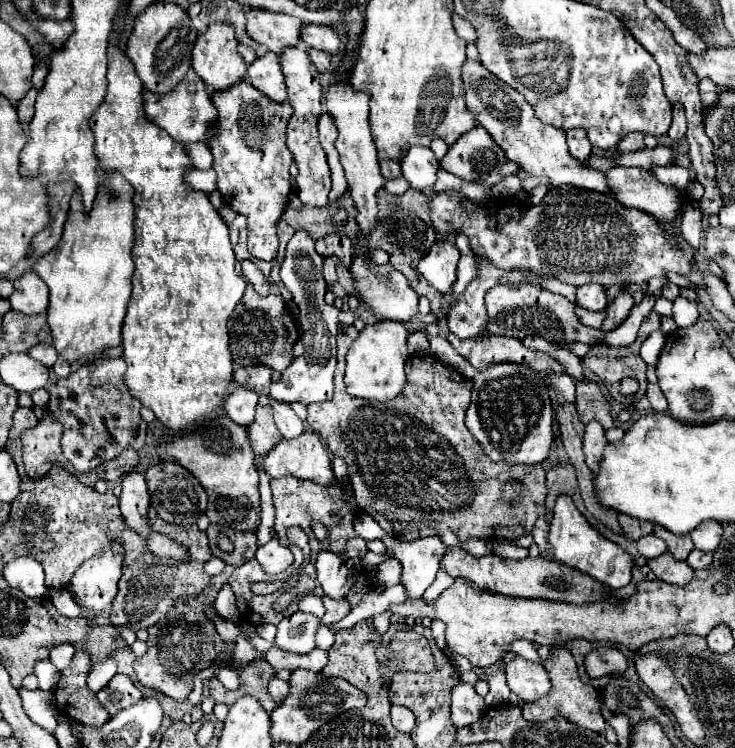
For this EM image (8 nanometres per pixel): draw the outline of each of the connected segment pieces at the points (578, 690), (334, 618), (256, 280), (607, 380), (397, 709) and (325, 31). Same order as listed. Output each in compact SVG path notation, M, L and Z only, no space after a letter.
M551 646L551 654L549 658L543 662L543 666L549 672L551 678L551 690L547 696L535 700L535 702L527 702L523 704L523 718L529 722L545 722L553 716L565 716L569 722L581 726L581 728L589 728L595 732L603 732L605 728L605 720L601 714L601 700L599 700L599 691L590 684L583 684L579 680L577 674L577 664L569 652L567 646Z
M321 596L321 600L323 600L323 604L325 604L325 614L323 614L323 618L321 618L321 622L323 624L333 624L333 622L339 622L341 618L345 618L347 614L349 614L349 610L351 610L351 604L347 602L347 598L341 598L341 600L333 600L333 598L329 598L329 596Z
M243 260L241 270L243 270L243 276L255 286L257 294L269 294L269 282L267 282L267 278L263 276L263 272L257 268L257 264L253 260Z
M651 312L647 318L645 318L645 322L641 324L641 328L639 328L639 336L637 336L637 340L631 344L631 346L623 346L623 348L613 348L613 346L607 346L607 344L597 344L597 346L591 346L589 348L589 352L583 356L583 362L585 362L585 366L603 382L603 386L607 388L607 392L617 400L617 402L621 402L621 404L633 404L633 396L621 396L619 394L619 382L625 378L625 376L631 376L631 378L637 378L639 380L639 392L637 392L637 396L635 398L641 398L643 394L645 394L645 390L647 390L647 380L645 380L645 370L647 370L647 364L641 360L641 356L639 356L639 348L641 348L641 344L645 342L645 338L651 334L651 332L655 332L655 330L659 330L661 328L661 320L659 320L659 314L657 312Z
M393 706L391 708L391 720L393 720L393 726L401 732L411 732L413 724L415 724L413 712L407 710L405 706Z
M303 24L301 26L301 40L309 48L317 48L317 50L323 50L327 54L337 54L339 52L339 36L329 26Z

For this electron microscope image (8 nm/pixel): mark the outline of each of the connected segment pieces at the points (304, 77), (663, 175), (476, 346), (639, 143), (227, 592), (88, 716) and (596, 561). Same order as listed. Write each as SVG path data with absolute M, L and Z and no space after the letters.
M289 46L281 52L281 70L289 88L289 102L293 106L293 116L287 126L287 146L295 156L295 162L299 166L297 174L297 196L301 198L303 204L309 206L325 206L327 196L331 190L331 176L329 176L329 166L325 158L325 150L319 144L319 134L317 134L317 120L321 116L321 84L319 84L319 72L313 66L313 62L307 56L305 46Z
M653 166L652 171L661 183L679 188L679 190L685 190L691 181L688 169L680 166Z
M453 334L447 336L447 340L451 342L451 346L463 356L467 358L473 368L477 370L485 370L485 366L495 364L495 362L521 362L527 366L533 366L533 370L537 370L543 378L545 378L545 370L565 370L555 358L525 348L521 344L521 340L517 338L505 338L505 336L489 336L489 338L467 338L461 340Z
M637 132L627 134L627 138L623 138L623 140L617 144L617 150L619 150L619 152L641 150L641 148L645 148L645 144L643 144L643 134L637 134Z
M223 586L215 598L215 610L223 620L233 620L237 615L237 601L231 586Z
M77 650L71 664L61 670L61 678L55 688L55 708L61 708L63 714L75 722L81 722L91 728L101 728L109 714L97 702L95 692L87 688L87 674L93 662L87 652Z
M559 496L555 508L553 508L553 518L551 518L551 530L549 530L549 542L553 546L555 552L555 560L577 568L589 576L593 576L595 580L619 590L623 586L627 586L631 582L631 572L633 572L633 558L619 548L617 544L613 544L611 540L603 538L583 516L581 512L575 508L573 500L569 496Z

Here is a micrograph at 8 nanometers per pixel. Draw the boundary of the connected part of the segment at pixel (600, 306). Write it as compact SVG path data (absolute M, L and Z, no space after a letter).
M601 284L579 286L577 288L577 300L579 300L579 306L585 308L585 310L593 310L593 312L605 310L607 304L609 304L607 288L601 286Z

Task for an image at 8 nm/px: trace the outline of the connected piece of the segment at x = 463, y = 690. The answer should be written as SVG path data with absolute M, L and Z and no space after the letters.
M457 684L451 690L451 724L461 728L477 722L485 712L483 698L473 690L471 684Z

